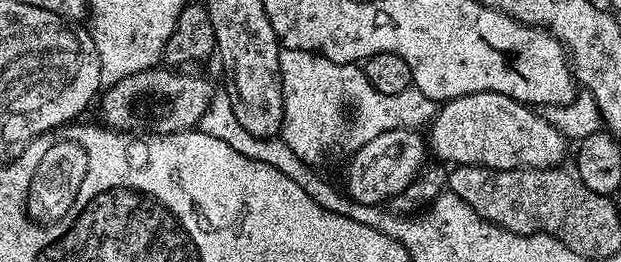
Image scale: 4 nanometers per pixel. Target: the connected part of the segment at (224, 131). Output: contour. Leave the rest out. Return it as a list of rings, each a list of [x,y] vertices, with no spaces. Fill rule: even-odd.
[[[217,90],[212,93],[212,98],[209,108],[206,109],[205,115],[199,121],[198,129],[201,129],[207,135],[217,137],[217,140],[222,140],[229,148],[233,148],[235,152],[240,152],[241,155],[247,156],[250,159],[257,160],[259,163],[269,164],[270,167],[275,167],[285,176],[289,176],[289,180],[293,180],[295,184],[300,185],[305,192],[309,193],[310,198],[318,204],[323,210],[333,211],[335,214],[345,215],[347,210],[351,210],[351,201],[344,198],[344,195],[336,190],[314,172],[316,170],[310,163],[301,160],[294,152],[293,148],[289,148],[282,140],[282,137],[276,136],[273,138],[261,138],[253,136],[245,128],[238,123],[236,114],[232,112],[231,95],[225,90]]]

